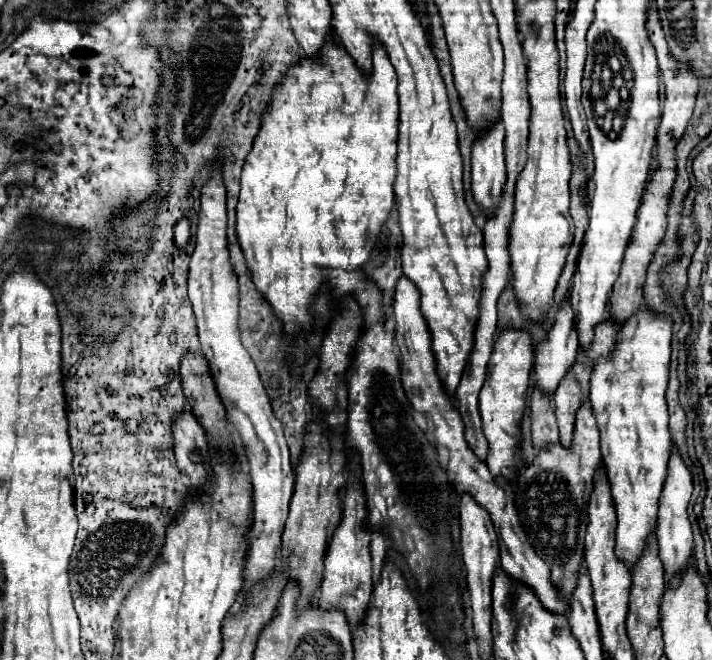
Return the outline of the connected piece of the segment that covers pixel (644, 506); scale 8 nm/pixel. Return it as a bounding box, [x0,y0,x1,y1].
[590,308,672,566]

